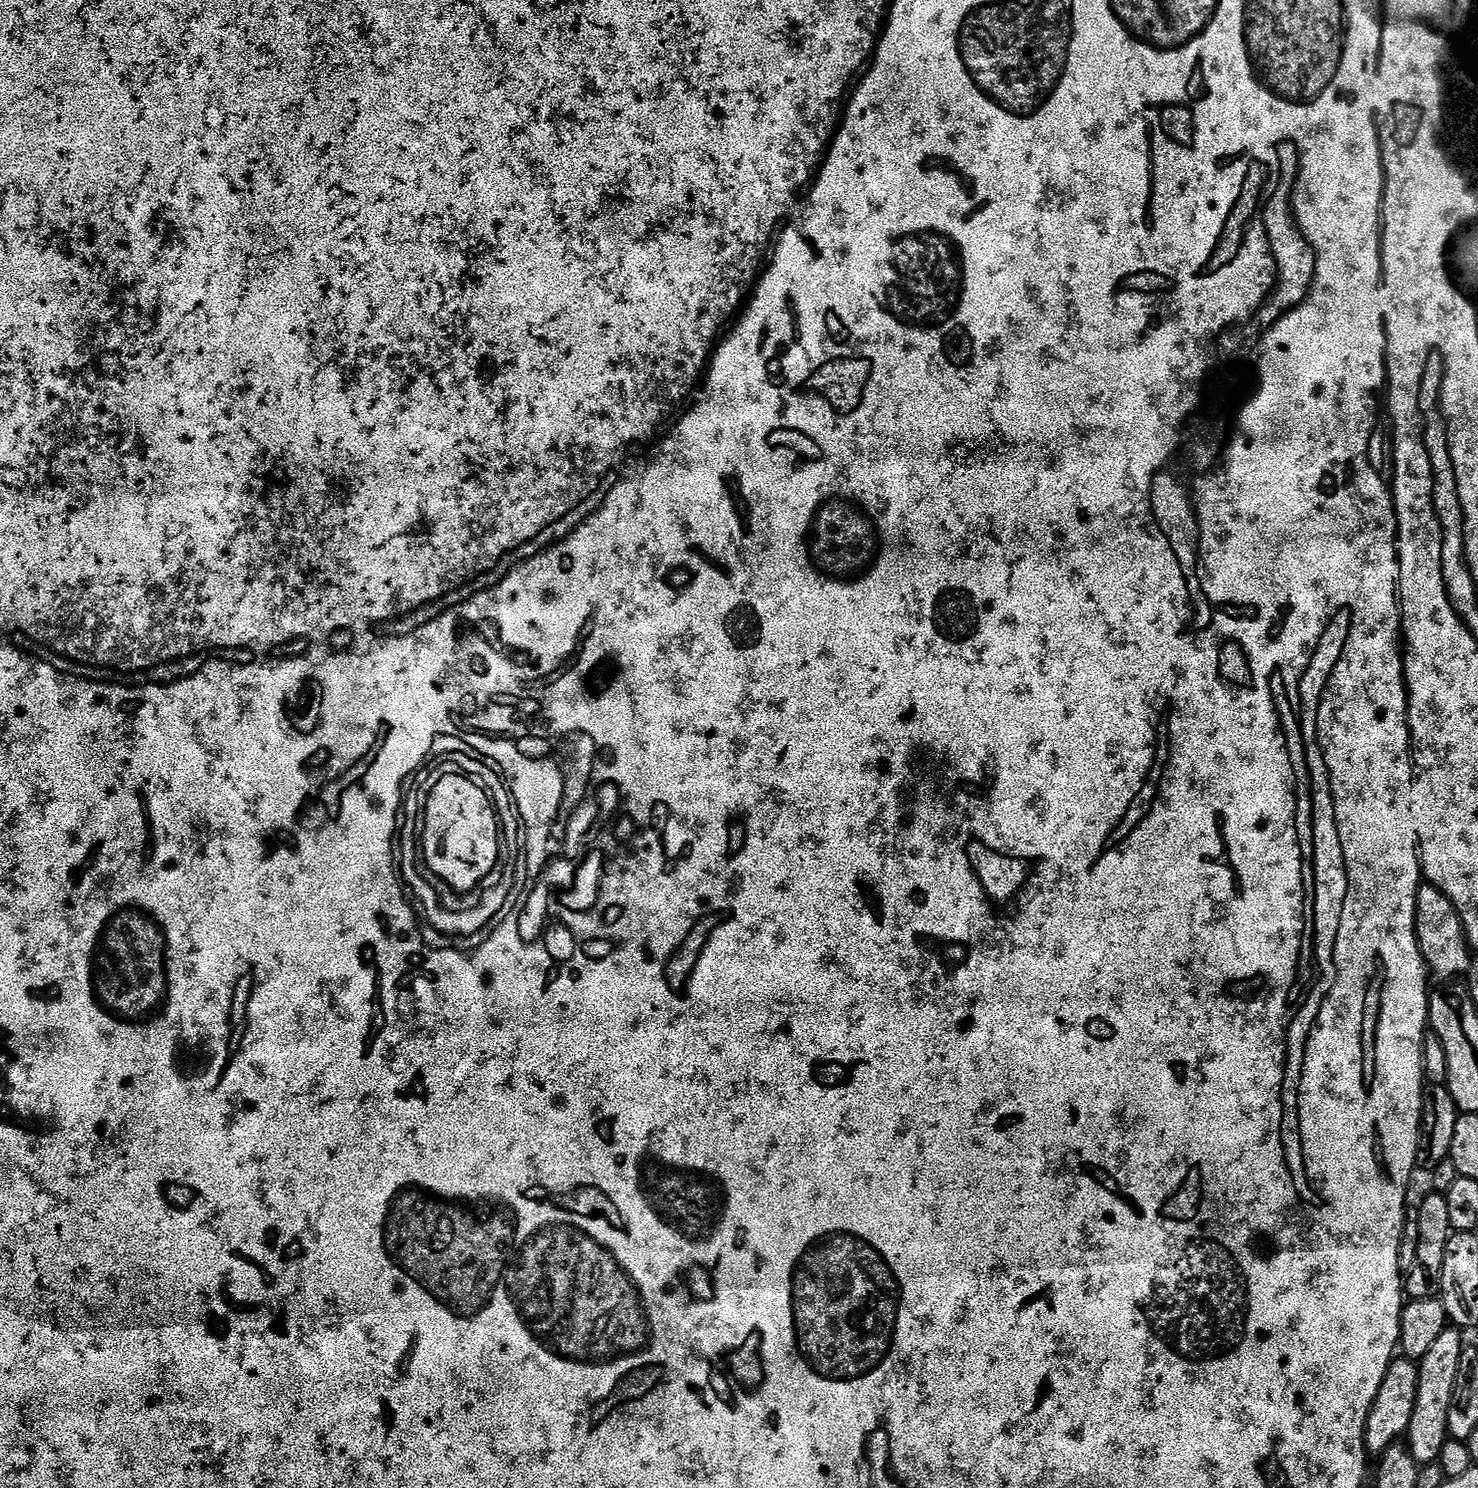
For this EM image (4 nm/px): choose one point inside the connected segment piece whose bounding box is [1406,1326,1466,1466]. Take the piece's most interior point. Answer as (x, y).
(1428, 1431)

